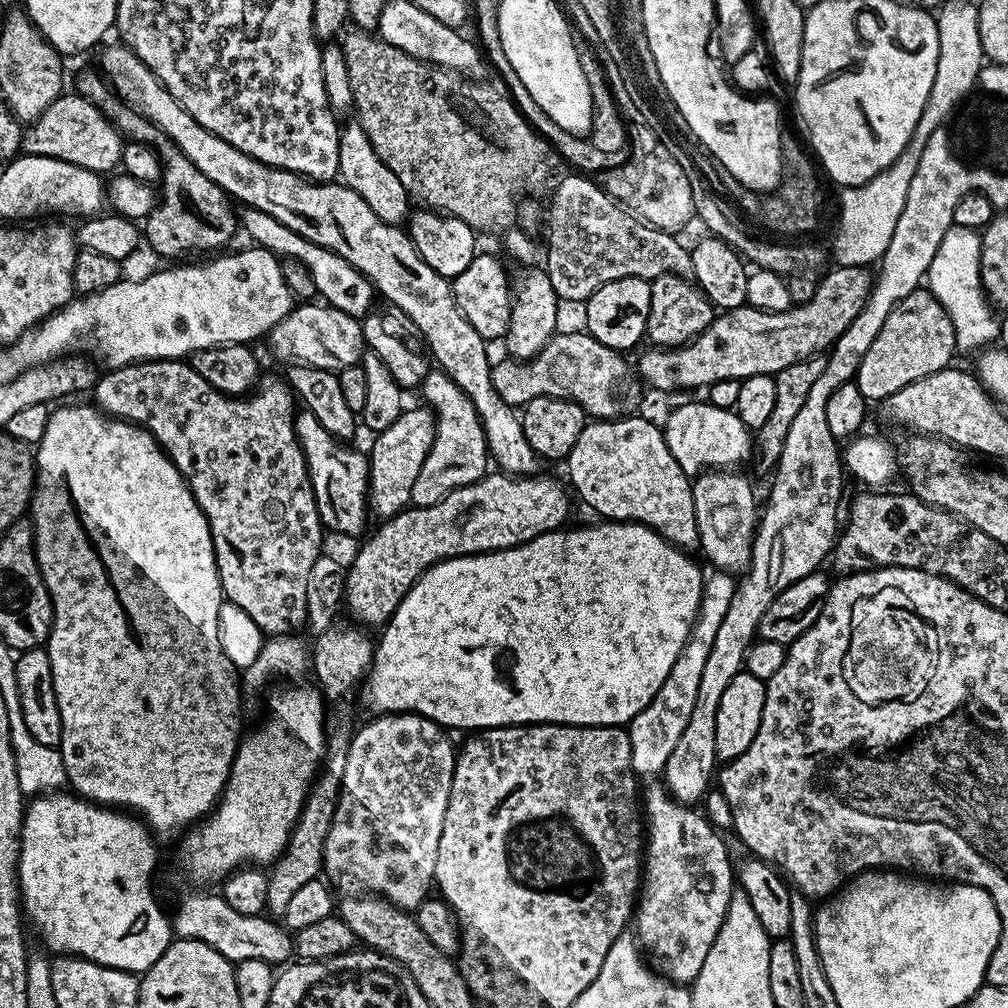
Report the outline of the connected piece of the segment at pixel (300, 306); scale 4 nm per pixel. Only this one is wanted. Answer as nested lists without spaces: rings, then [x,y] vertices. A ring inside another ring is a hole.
[[[323,302],[297,303],[292,312],[272,328],[266,340],[267,343],[272,343],[272,352],[280,360],[329,370],[360,364],[366,351],[361,321],[342,310],[330,308]]]

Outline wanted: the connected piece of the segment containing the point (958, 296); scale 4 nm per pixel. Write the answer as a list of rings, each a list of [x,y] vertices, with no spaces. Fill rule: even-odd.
[[[949,227],[926,273],[926,288],[942,302],[956,335],[956,351],[979,353],[1000,339],[1000,320],[984,294],[980,277],[980,232],[974,228]]]

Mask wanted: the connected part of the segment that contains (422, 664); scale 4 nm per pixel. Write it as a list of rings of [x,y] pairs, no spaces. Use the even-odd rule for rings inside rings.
[[[596,522],[589,528],[572,528],[567,530],[557,530],[547,532],[538,538],[534,538],[525,544],[519,544],[516,548],[502,548],[499,552],[477,552],[474,556],[455,556],[452,560],[442,560],[439,564],[434,564],[423,572],[416,579],[416,585],[402,598],[398,610],[390,617],[388,623],[383,625],[384,632],[374,644],[372,653],[372,666],[368,670],[366,683],[363,685],[364,700],[373,708],[376,714],[415,714],[425,716],[427,720],[433,720],[445,730],[452,728],[468,728],[467,730],[479,730],[481,728],[504,728],[507,724],[581,724],[583,728],[614,728],[617,726],[627,726],[631,724],[636,715],[651,702],[654,694],[658,694],[658,686],[666,682],[666,674],[670,674],[670,666],[682,654],[682,650],[688,641],[688,634],[692,630],[692,623],[696,620],[696,615],[700,609],[700,599],[704,590],[705,573],[700,573],[700,568],[691,560],[687,551],[681,550],[669,540],[663,540],[653,528],[648,528],[644,524],[634,524],[631,522]]]

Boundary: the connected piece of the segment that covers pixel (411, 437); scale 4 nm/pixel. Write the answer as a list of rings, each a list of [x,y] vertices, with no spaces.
[[[405,407],[404,412],[394,422],[394,426],[386,426],[375,437],[372,452],[368,457],[368,502],[373,513],[380,518],[397,516],[399,512],[412,504],[414,478],[418,478],[418,470],[422,470],[422,462],[430,450],[436,437],[436,417],[431,407]]]

